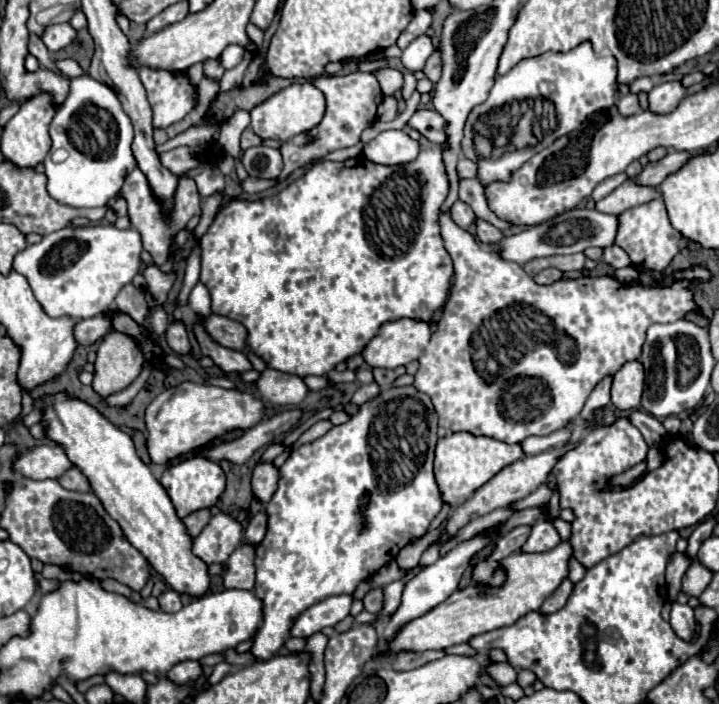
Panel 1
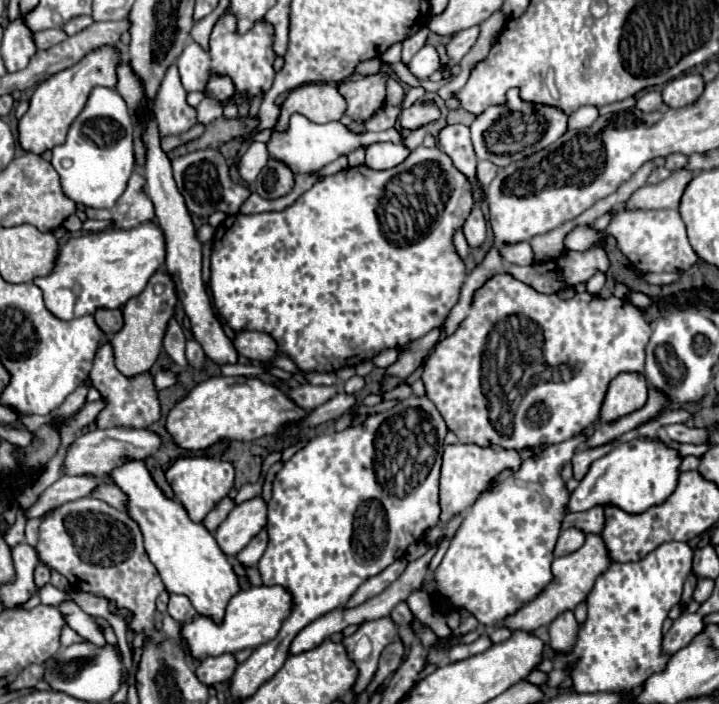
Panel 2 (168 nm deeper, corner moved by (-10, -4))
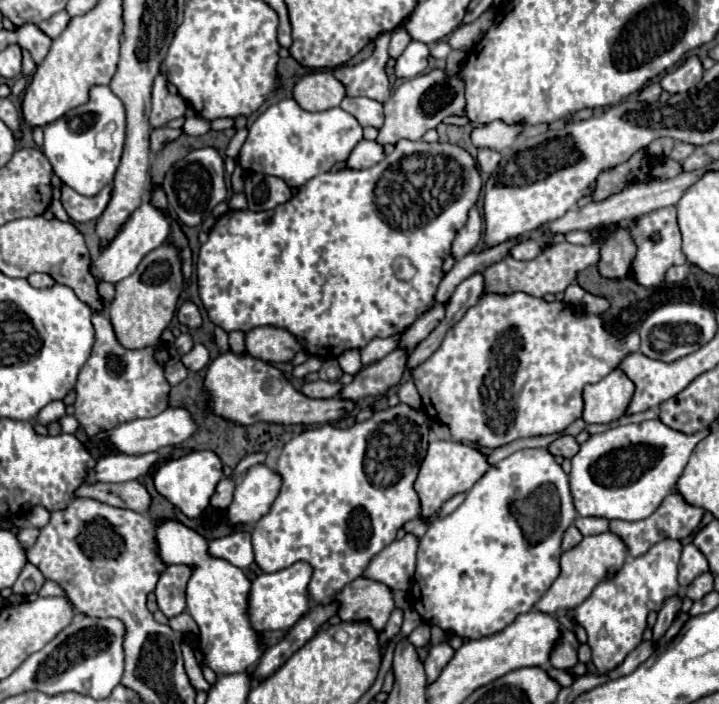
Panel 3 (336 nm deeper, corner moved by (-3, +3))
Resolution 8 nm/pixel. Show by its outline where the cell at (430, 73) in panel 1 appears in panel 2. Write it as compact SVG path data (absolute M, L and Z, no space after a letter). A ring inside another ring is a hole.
M473 26L473 28L461 30L461 32L457 32L457 34L451 36L451 40L447 42L449 66L461 62L461 58L463 58L463 56L469 52L469 48L475 44L477 36L479 36L479 26Z

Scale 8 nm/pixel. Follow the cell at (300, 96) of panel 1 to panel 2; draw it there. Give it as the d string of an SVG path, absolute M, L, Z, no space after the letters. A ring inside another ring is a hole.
M303 84L295 88L281 106L277 128L285 128L291 114L299 112L311 122L325 124L339 120L345 114L345 98L339 94L337 84Z

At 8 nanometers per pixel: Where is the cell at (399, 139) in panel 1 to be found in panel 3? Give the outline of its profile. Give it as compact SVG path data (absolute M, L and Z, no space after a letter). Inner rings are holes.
M362 139L354 151L350 153L346 165L352 167L352 169L368 169L376 163L380 163L384 159L384 147L378 143L378 141L366 141Z

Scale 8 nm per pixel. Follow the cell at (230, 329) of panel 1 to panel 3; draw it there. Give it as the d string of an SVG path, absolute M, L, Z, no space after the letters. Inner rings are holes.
M254 327L246 333L246 351L268 363L290 361L300 349L296 337L278 327Z

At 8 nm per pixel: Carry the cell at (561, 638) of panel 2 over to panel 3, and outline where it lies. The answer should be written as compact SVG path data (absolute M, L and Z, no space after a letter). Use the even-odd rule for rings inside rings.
M564 629L560 631L560 639L558 643L554 645L554 651L550 655L550 665L556 667L556 669L570 669L578 663L576 659L576 651L578 651L578 641L574 637L574 633L570 629Z

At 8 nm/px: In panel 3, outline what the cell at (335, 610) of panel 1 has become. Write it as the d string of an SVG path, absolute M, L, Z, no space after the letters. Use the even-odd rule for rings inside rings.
M410 533L404 539L392 541L384 551L380 551L380 555L376 555L370 561L370 565L364 571L364 577L384 583L390 589L406 591L414 575L416 549L418 539Z

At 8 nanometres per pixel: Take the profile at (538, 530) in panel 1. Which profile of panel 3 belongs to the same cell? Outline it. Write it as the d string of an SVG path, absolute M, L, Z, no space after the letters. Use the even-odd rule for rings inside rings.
M570 525L568 529L566 529L566 533L564 533L564 537L562 537L562 551L568 551L568 549L572 549L574 545L578 545L582 541L582 535L580 535L580 531L574 527L574 525Z

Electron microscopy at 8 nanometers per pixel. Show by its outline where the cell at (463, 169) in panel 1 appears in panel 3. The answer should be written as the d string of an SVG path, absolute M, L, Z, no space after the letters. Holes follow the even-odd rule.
M480 149L480 151L478 151L476 161L478 161L480 171L482 171L482 173L486 173L486 175L490 175L490 173L498 167L500 153L498 153L498 151L492 151L492 149Z

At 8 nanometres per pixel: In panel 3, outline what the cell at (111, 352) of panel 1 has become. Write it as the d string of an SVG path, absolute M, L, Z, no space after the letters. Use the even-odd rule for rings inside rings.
M164 243L164 247L150 251L144 257L144 263L140 263L140 267L128 279L116 283L116 299L106 311L120 345L126 349L144 349L160 343L162 331L170 325L174 317L182 287L184 279L176 247Z

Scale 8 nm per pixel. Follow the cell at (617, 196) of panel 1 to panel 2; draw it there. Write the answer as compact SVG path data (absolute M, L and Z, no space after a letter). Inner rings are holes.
M675 170L667 180L663 180L657 186L643 186L639 188L629 200L627 208L629 210L651 210L651 208L677 208L679 200L683 196L683 190L691 182L695 174L691 170Z

